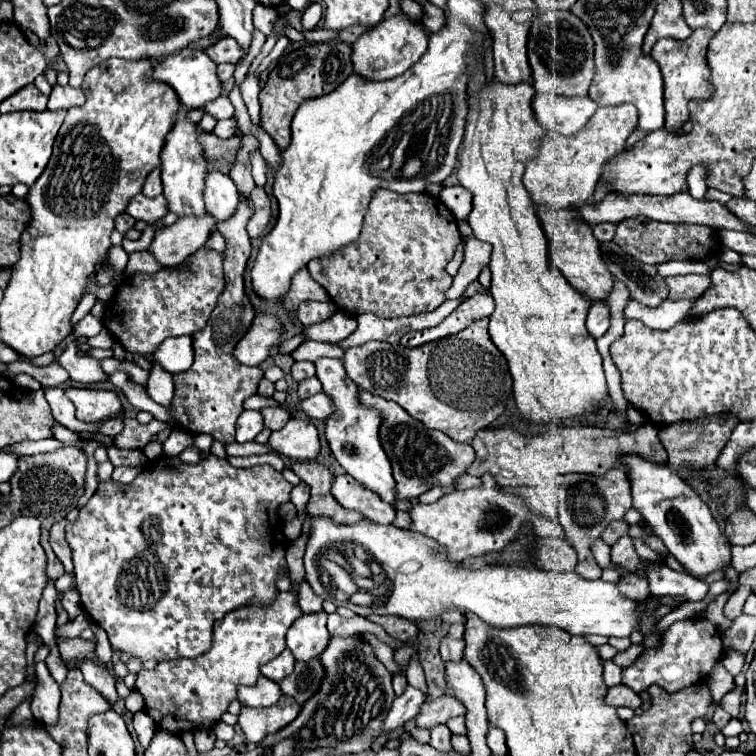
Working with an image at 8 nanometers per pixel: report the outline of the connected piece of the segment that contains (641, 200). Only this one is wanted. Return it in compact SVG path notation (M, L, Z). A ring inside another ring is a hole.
M688 192L682 194L672 194L672 196L616 196L616 194L606 194L606 198L596 204L584 204L578 208L578 214L590 224L600 224L600 222L622 222L624 218L632 218L632 216L646 216L658 222L672 222L672 224L704 224L704 226L714 226L718 230L728 228L728 230L748 230L748 226L738 220L730 210L726 210L726 206L718 204L718 202L706 202L706 200L694 200Z

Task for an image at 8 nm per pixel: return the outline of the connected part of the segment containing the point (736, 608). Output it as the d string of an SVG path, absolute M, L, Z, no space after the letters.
M740 586L740 588L728 598L726 606L724 606L726 618L730 618L730 620L733 621L734 618L738 618L738 616L742 614L742 608L744 608L746 598L750 596L750 592L752 592L750 586Z

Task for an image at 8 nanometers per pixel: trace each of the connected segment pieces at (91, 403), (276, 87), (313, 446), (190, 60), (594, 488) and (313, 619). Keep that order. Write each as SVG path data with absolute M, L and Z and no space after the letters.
M68 388L66 396L76 406L76 418L84 422L98 422L122 408L116 392L110 392L110 390Z
M324 42L324 44L308 44L298 50L284 54L274 70L270 72L264 88L260 90L260 104L262 104L262 128L270 134L280 150L284 150L290 142L290 122L298 110L298 106L322 94L336 90L350 74L352 74L352 48L346 42Z
M290 418L282 430L272 432L268 444L290 460L314 460L320 452L320 440L316 426L310 420Z
M184 48L164 60L160 60L156 66L154 66L154 72L152 72L152 78L156 82L164 82L168 84L176 94L178 98L182 100L182 104L186 104L188 108L202 108L206 102L214 100L220 96L222 92L222 86L220 86L220 80L216 76L216 64L208 58L208 54L204 50L192 50L192 48Z
M608 470L604 476L594 476L594 474L566 474L560 480L558 488L558 512L560 512L560 524L566 532L566 540L574 546L578 552L578 564L576 572L582 578L588 580L598 580L602 576L602 568L596 564L590 544L600 538L602 530L612 522L612 520L622 520L626 510L632 506L632 494L628 486L628 476L622 470Z
M326 612L302 614L288 630L286 644L292 650L296 660L308 662L316 654L324 652L324 646L330 642L330 634L326 630Z

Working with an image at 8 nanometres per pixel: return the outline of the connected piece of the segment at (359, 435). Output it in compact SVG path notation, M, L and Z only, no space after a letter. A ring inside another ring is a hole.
M318 358L316 360L316 378L322 382L322 392L328 394L334 402L334 412L326 420L326 440L330 444L332 454L340 462L340 466L362 482L366 488L380 494L380 498L392 506L396 506L394 498L394 476L390 468L390 460L380 444L380 424L382 414L376 408L364 408L358 400L358 386L348 378L342 360L338 358Z

